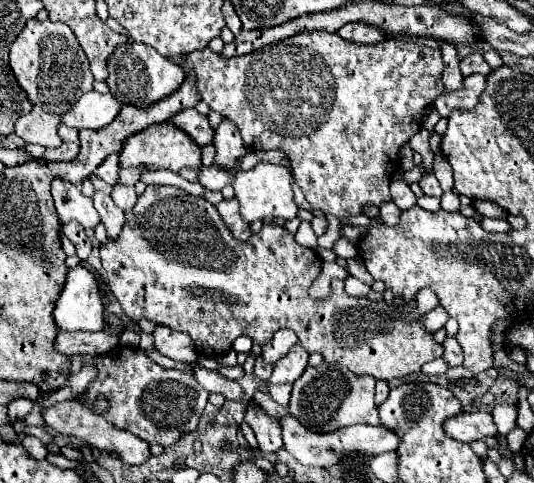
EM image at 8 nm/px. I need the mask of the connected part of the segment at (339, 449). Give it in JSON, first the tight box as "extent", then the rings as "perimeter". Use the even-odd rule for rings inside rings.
{"extent":[278,415,400,467],"perimeter":[[[290,415],[278,419],[278,423],[282,427],[284,449],[288,453],[292,453],[302,465],[310,465],[310,467],[332,467],[338,461],[342,461],[344,455],[370,459],[370,457],[376,457],[376,455],[380,455],[384,451],[394,451],[396,443],[400,443],[400,439],[396,439],[396,435],[392,435],[392,431],[388,431],[382,425],[378,425],[378,427],[372,427],[372,425],[352,425],[352,427],[344,427],[340,431],[334,431],[334,433],[318,435],[318,433],[308,431],[306,427],[302,427],[298,423],[298,419],[294,419]]]}

